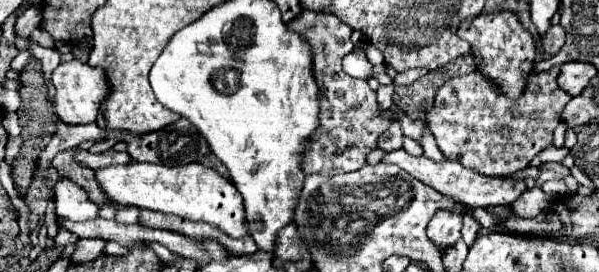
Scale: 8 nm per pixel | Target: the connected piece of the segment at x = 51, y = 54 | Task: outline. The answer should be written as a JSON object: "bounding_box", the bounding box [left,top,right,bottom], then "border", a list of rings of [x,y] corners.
{"bounding_box":[29,41,61,103],"border":[[[29,41],[29,49],[35,55],[35,59],[39,59],[41,65],[43,65],[43,79],[45,79],[45,85],[47,85],[47,95],[49,95],[49,101],[55,103],[55,87],[51,87],[51,73],[61,63],[61,53],[57,49],[39,47],[31,41]]]}

